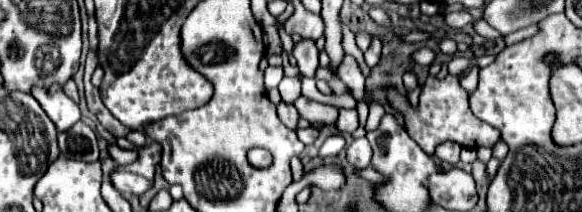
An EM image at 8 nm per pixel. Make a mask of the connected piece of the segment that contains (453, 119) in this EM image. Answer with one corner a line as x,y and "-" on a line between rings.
428,76
422,94
420,94
420,104
414,108
408,98
404,98
392,84
386,84
386,98
388,104
404,116
404,128
410,134
412,140
416,140
426,154
434,154
434,148
442,142
456,142
462,148
480,148
480,146
494,146
500,140
500,130
492,128
490,124
484,124
478,120
470,106
468,106
468,92
460,86
460,82
454,76
446,76
444,80
436,80

